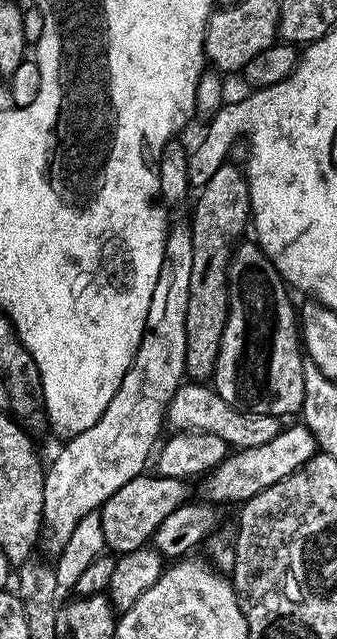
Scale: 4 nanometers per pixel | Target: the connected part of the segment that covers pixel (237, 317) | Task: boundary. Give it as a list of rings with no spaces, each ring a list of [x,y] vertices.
[[[240,243],[235,253],[231,255],[231,261],[227,267],[229,306],[215,363],[213,387],[217,395],[225,398],[225,402],[229,402],[229,406],[237,410],[286,418],[294,412],[296,415],[302,409],[305,398],[305,374],[303,373],[305,353],[301,347],[297,308],[296,305],[291,305],[292,293],[288,285],[284,284],[283,279],[279,277],[273,262],[269,262],[269,258],[261,251],[258,243],[247,243]]]

